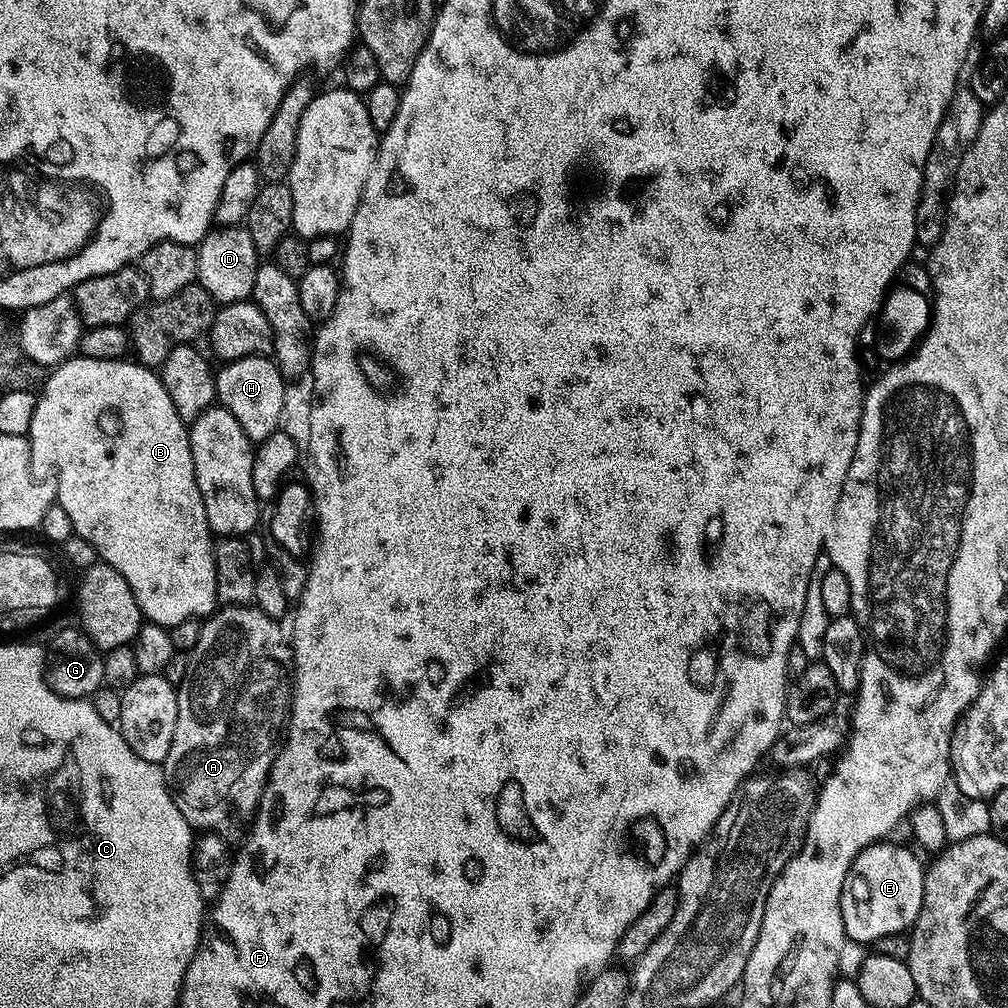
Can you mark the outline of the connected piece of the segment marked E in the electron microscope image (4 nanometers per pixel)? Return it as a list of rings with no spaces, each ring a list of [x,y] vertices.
[[[877,842],[854,858],[850,870],[846,874],[846,882],[842,886],[840,895],[840,909],[844,923],[844,935],[849,941],[856,944],[875,945],[876,940],[886,935],[907,933],[915,924],[918,914],[922,910],[924,901],[924,873],[925,865],[908,848],[892,842]]]

